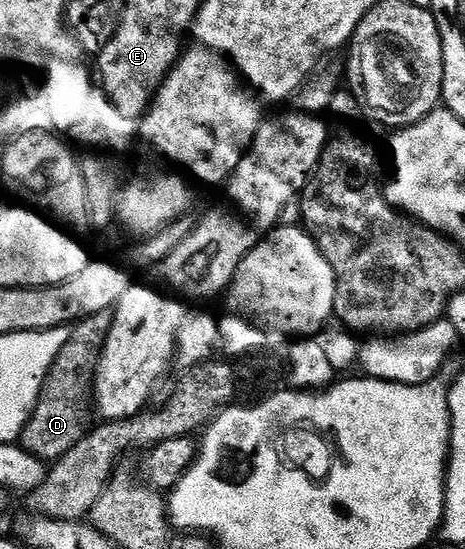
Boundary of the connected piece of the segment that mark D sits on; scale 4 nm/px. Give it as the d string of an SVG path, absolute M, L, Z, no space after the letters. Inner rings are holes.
M110 313L84 318L71 330L69 340L65 340L65 348L57 352L57 360L53 360L45 376L45 384L39 393L35 411L31 414L31 421L21 435L21 446L36 458L58 460L83 439L83 417L87 414L87 406L89 410L89 395L93 390L95 369L99 367L99 354L103 350L110 327Z

